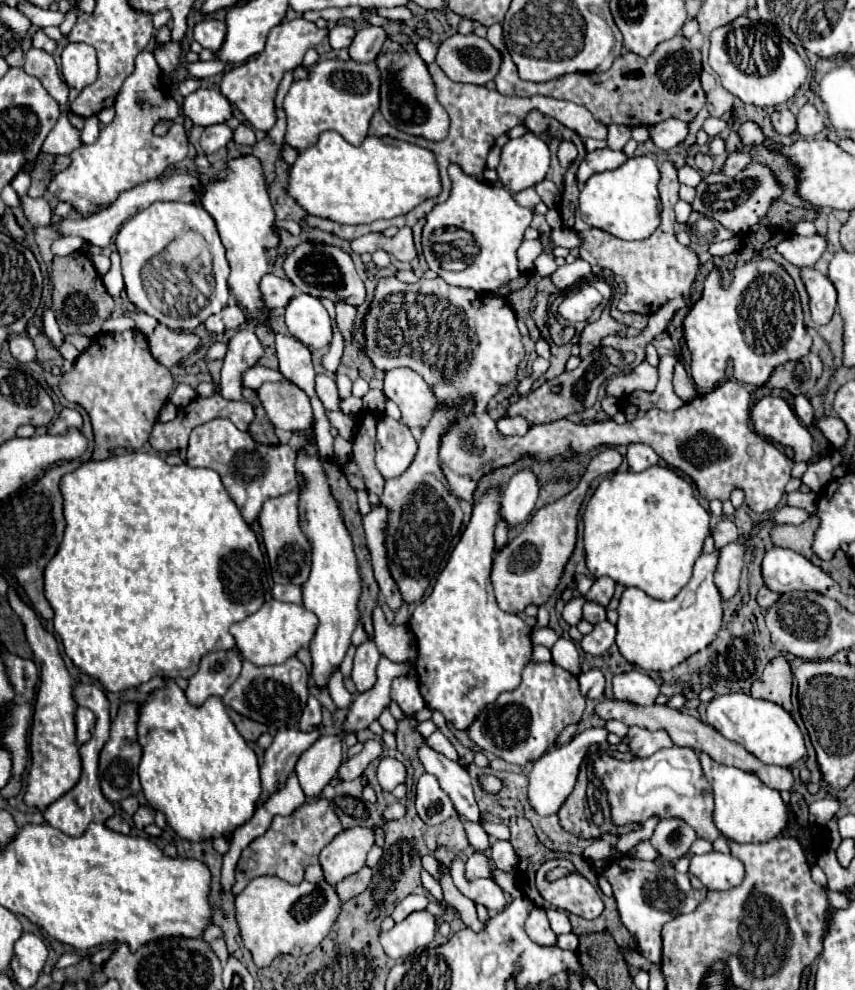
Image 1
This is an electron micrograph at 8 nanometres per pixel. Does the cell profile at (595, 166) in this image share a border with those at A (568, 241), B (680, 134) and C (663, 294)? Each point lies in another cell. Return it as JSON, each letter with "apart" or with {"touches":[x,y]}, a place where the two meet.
{"A":"apart","B":"apart","C":"apart"}

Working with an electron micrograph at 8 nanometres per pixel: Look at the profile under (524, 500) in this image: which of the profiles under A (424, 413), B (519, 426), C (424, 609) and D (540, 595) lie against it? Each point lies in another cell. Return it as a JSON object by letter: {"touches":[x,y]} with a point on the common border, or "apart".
{"A":"apart","B":"apart","C":{"touches":[499,505]},"D":{"touches":[527,519]}}

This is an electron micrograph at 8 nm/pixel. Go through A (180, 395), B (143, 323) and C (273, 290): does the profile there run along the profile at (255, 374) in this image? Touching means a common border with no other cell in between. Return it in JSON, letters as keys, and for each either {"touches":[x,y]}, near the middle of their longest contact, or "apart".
{"A":"apart","B":"apart","C":"apart"}

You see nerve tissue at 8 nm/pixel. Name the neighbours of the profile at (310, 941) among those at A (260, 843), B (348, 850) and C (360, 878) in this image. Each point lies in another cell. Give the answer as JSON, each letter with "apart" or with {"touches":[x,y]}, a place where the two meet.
{"A":{"touches":[270,875]},"B":{"touches":[329,882]},"C":{"touches":[338,893]}}

